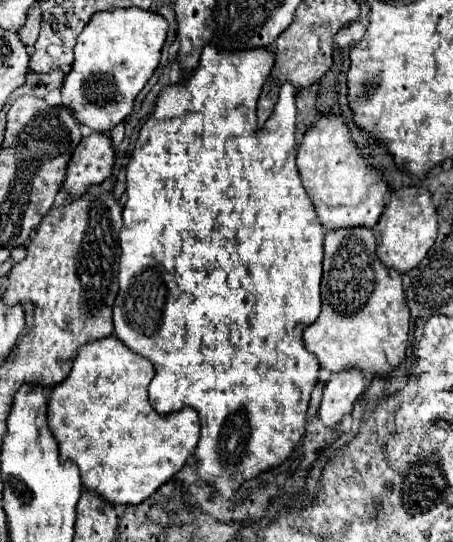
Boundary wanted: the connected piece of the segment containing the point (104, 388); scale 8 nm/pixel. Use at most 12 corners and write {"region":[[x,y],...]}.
{"region":[[84,344],[48,402],[60,458],[140,504],[192,456],[194,408],[158,414],[154,366]]}

